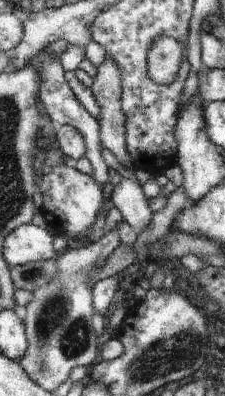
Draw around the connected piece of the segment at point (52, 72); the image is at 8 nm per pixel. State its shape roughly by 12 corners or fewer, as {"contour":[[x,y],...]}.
{"contour":[[47,48],[25,60],[39,76],[43,110],[53,124],[79,130],[90,176],[103,187],[97,120],[75,99],[57,56]]}

